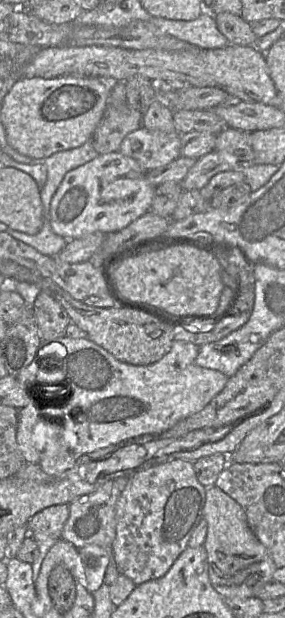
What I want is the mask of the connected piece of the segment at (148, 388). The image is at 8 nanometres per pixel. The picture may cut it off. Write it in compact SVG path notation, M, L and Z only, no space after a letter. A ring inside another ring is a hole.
M67 336L54 339L50 343L60 344L51 354L61 360L63 382L48 393L41 392L40 400L46 408L35 406L33 402L18 410L16 439L27 464L34 464L50 476L66 474L60 462L72 458L75 461L99 449L118 445L144 435L159 435L181 420L201 411L225 387L228 376L222 372L199 366L196 359L199 347L190 342L176 340L170 351L159 361L150 365L131 365L119 361L112 354L88 338L73 339Z

